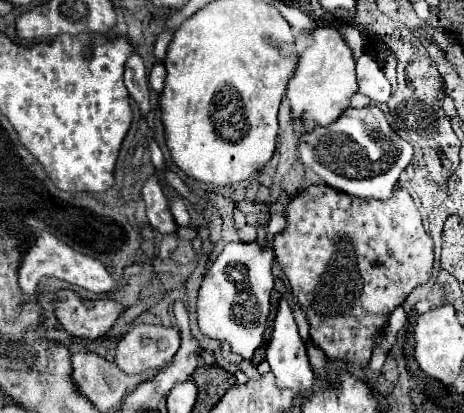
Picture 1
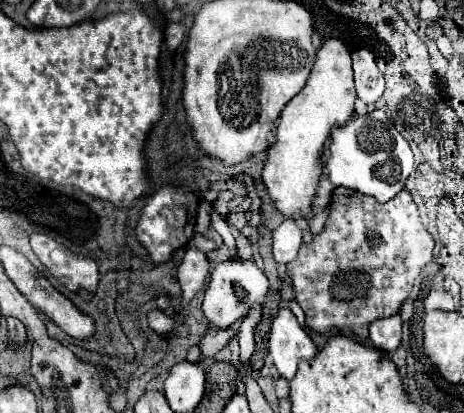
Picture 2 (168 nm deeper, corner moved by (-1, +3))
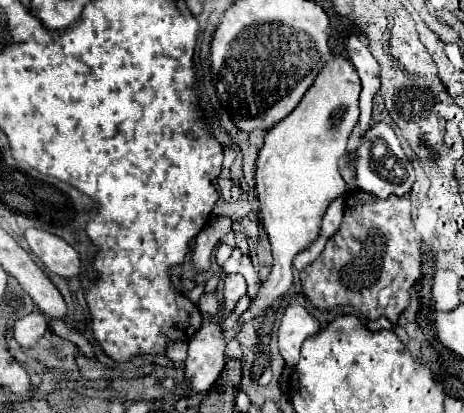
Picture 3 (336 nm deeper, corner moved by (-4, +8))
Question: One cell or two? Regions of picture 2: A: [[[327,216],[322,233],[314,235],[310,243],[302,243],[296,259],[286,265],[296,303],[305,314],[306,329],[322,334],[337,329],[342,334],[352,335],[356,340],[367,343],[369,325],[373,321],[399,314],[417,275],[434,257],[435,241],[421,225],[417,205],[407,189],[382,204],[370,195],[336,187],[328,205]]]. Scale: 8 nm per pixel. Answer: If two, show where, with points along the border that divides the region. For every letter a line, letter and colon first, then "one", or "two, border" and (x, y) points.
A: one

